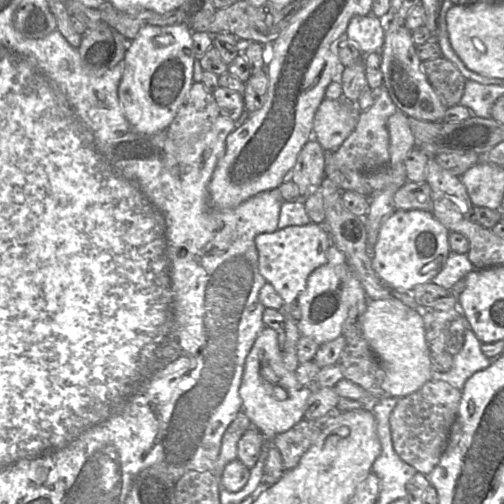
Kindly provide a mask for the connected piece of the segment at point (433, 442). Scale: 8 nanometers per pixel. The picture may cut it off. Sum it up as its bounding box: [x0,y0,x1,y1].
[390,380,461,475]

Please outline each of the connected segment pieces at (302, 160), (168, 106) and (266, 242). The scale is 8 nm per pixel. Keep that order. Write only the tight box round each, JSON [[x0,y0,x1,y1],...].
[[289,138,325,198],[118,24,195,135],[255,222,332,305]]

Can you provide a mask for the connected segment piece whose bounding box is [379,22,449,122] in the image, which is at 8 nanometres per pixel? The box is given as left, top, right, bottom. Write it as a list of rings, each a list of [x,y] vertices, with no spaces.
[[[385,23],[384,43],[379,51],[383,87],[389,93],[399,111],[419,120],[442,121],[447,107],[428,81],[421,69],[421,62],[416,55],[416,45],[413,43],[411,31],[405,25],[390,25]]]

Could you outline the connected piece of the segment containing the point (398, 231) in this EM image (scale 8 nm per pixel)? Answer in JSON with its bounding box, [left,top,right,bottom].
[371,210,451,291]

